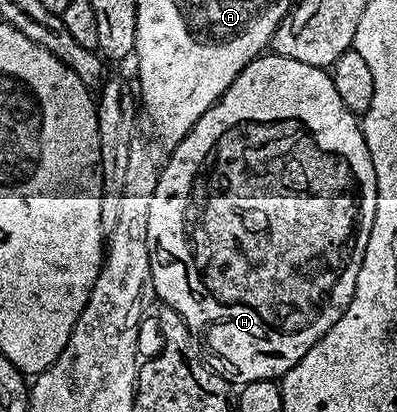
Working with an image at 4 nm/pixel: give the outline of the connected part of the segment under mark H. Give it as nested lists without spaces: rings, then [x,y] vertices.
[[[262,55],[237,76],[235,83],[227,87],[224,95],[202,115],[199,123],[191,127],[189,134],[178,145],[172,146],[170,153],[173,154],[170,157],[168,154],[161,166],[155,195],[151,195],[151,215],[147,215],[147,233],[152,242],[149,258],[153,292],[164,304],[181,314],[190,333],[205,333],[210,351],[230,365],[228,376],[234,382],[280,379],[299,363],[299,359],[303,359],[303,355],[307,355],[310,345],[335,327],[355,295],[355,279],[359,279],[359,267],[371,239],[377,206],[377,176],[358,118],[343,107],[343,99],[339,99],[339,91],[335,91],[333,78],[326,70],[295,59]]]

